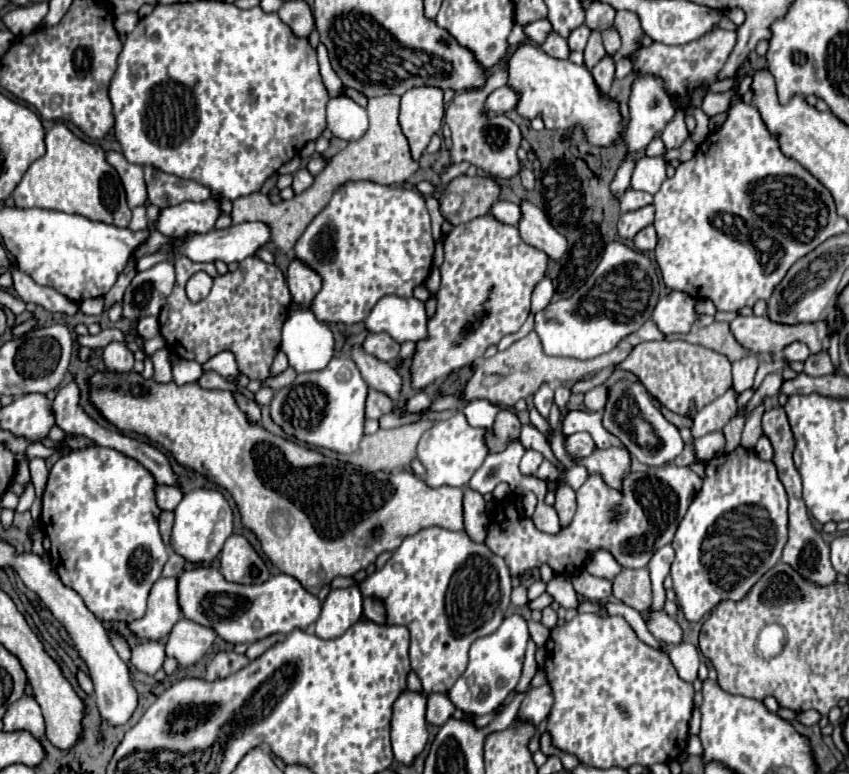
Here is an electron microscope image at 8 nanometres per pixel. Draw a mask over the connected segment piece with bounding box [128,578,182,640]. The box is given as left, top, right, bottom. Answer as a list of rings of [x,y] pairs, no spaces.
[[[160,578],[150,590],[148,610],[142,620],[134,620],[128,628],[144,640],[162,640],[170,634],[170,628],[180,620],[182,610],[178,604],[178,580]]]

